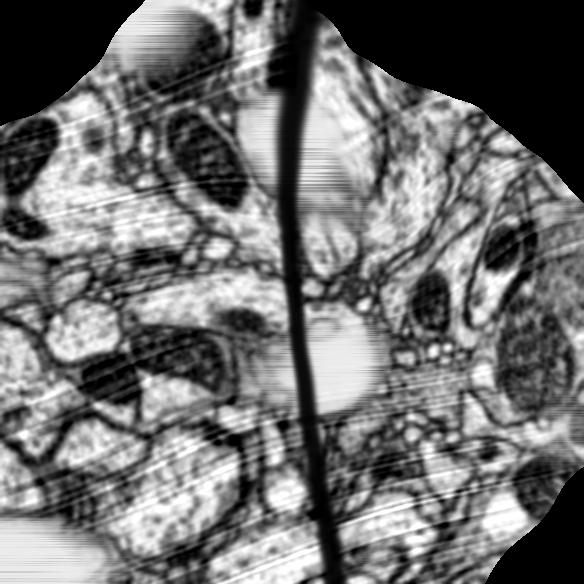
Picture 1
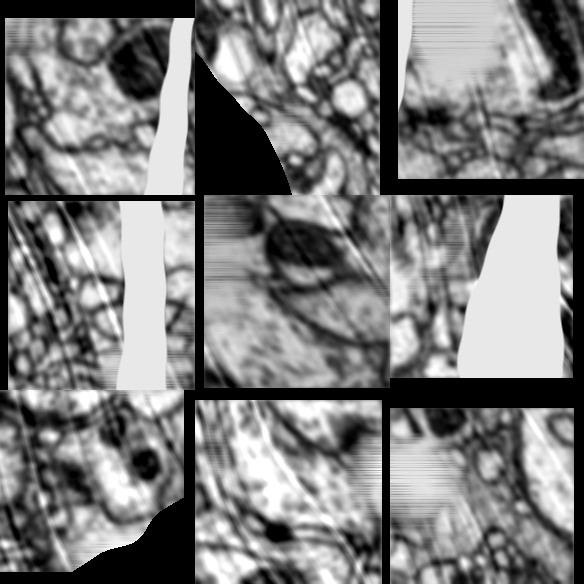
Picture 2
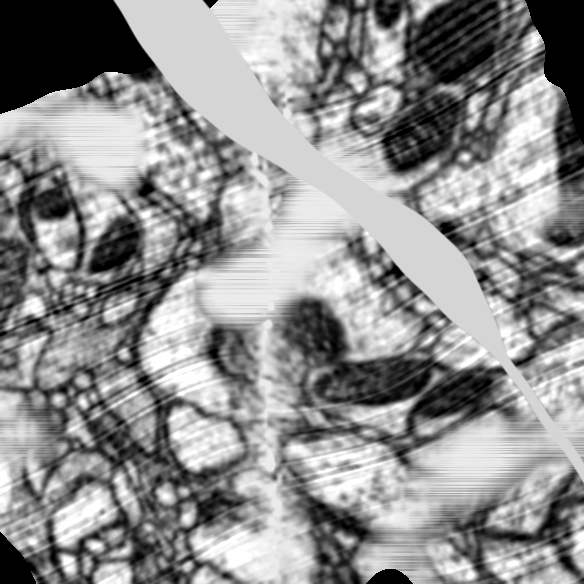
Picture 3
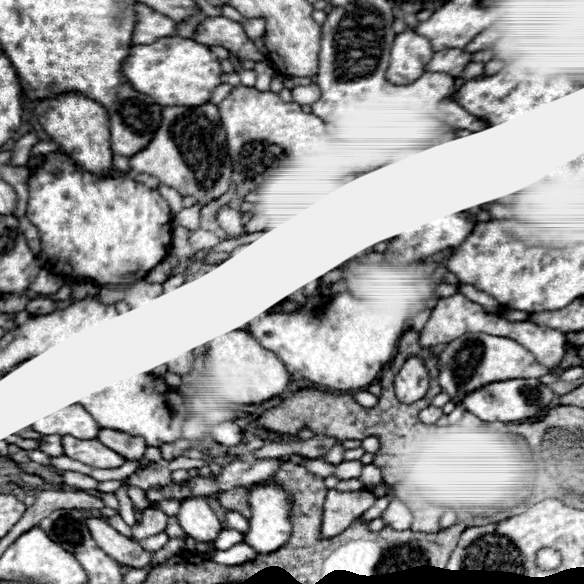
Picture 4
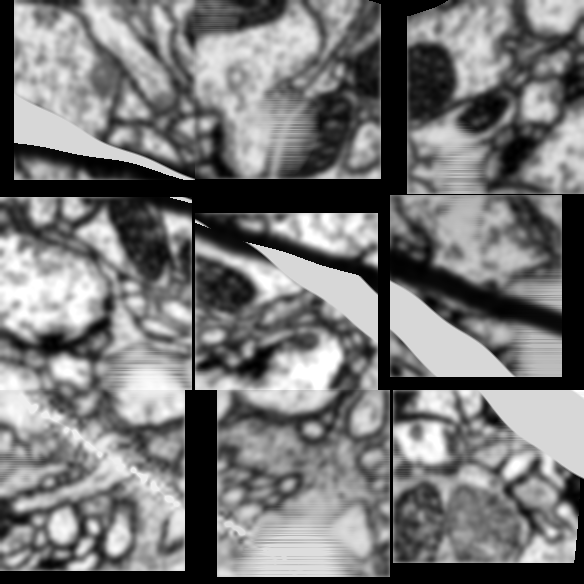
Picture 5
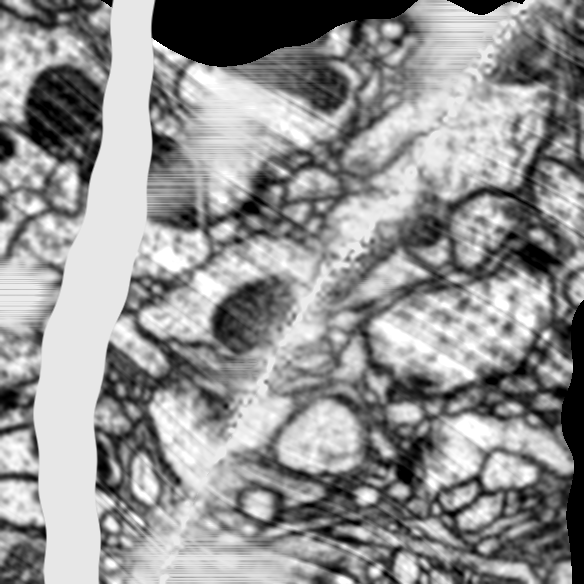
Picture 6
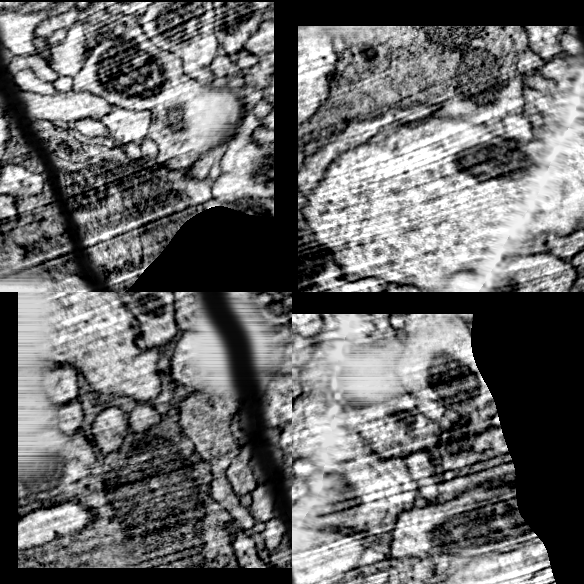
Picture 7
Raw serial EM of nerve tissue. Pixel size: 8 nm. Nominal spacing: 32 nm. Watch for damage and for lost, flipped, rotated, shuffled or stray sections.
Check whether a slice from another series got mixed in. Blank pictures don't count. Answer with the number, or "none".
7

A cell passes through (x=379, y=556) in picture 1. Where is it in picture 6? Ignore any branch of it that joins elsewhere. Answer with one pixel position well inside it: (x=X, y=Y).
(x=377, y=571)

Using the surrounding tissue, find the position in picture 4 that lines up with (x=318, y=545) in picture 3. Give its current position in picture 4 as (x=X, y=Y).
(x=48, y=311)

